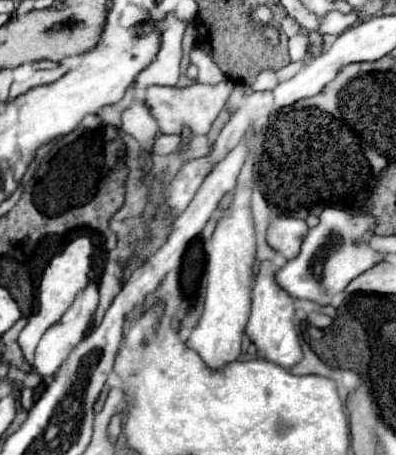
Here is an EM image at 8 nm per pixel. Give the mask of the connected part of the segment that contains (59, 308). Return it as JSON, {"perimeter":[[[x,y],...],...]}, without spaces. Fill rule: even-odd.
{"perimeter":[[[77,237],[73,239],[65,249],[49,261],[41,283],[39,283],[39,313],[29,315],[27,325],[23,327],[23,331],[19,333],[19,347],[25,353],[25,359],[31,363],[31,355],[35,353],[35,347],[43,335],[43,331],[47,331],[47,327],[51,327],[53,323],[57,323],[63,313],[71,307],[71,299],[75,299],[75,295],[89,283],[89,269],[91,269],[91,253],[93,253],[93,245],[89,237]]]}

